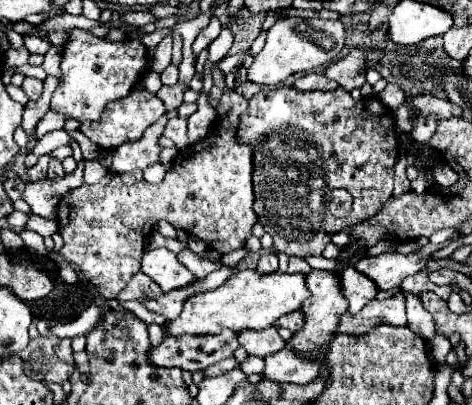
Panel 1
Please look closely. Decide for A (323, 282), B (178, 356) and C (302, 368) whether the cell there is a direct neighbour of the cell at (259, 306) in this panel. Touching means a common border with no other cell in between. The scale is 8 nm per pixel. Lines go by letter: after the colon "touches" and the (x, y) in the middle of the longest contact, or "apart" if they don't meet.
A: touches (308, 291)
B: touches (200, 334)
C: apart

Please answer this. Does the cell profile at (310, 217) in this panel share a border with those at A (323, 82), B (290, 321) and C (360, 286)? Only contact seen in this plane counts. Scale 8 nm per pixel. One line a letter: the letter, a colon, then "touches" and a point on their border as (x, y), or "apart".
A: touches (314, 90)
B: apart
C: apart

